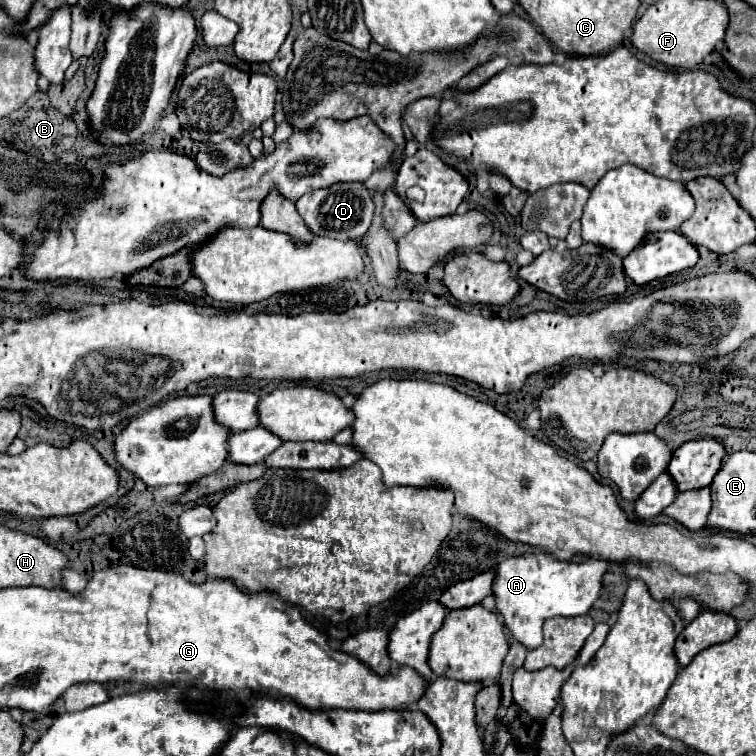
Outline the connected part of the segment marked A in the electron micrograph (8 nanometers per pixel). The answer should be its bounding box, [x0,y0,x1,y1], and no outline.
[440,552,608,652]

